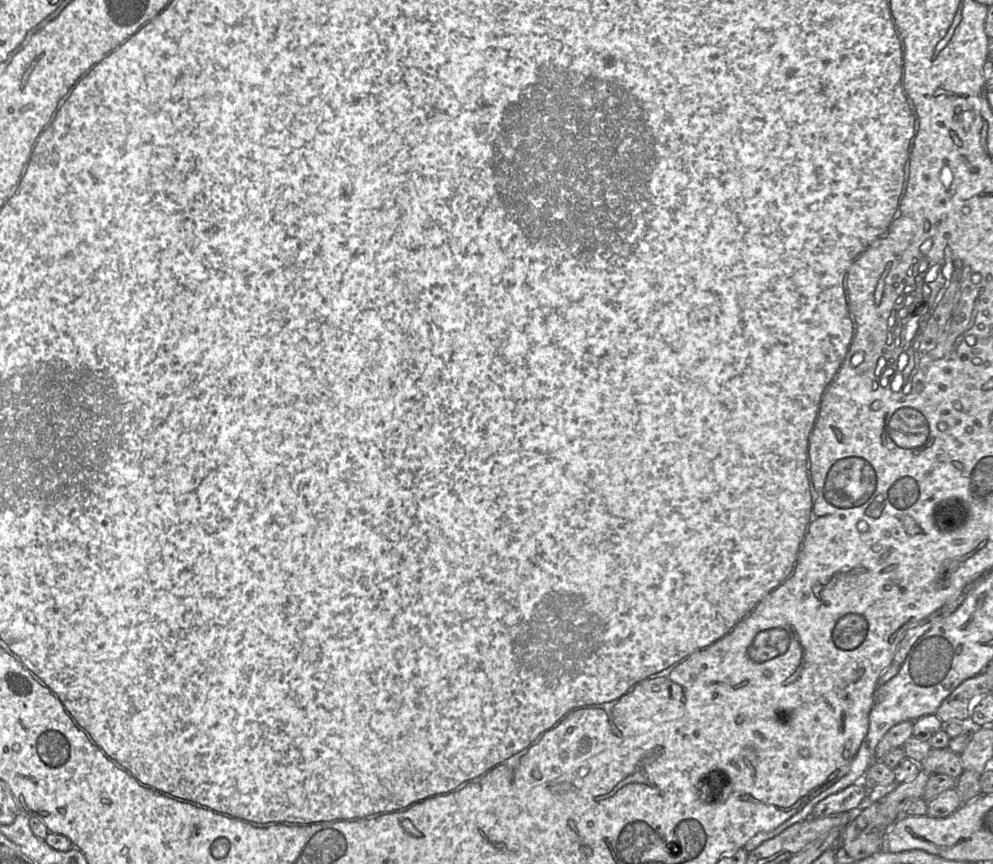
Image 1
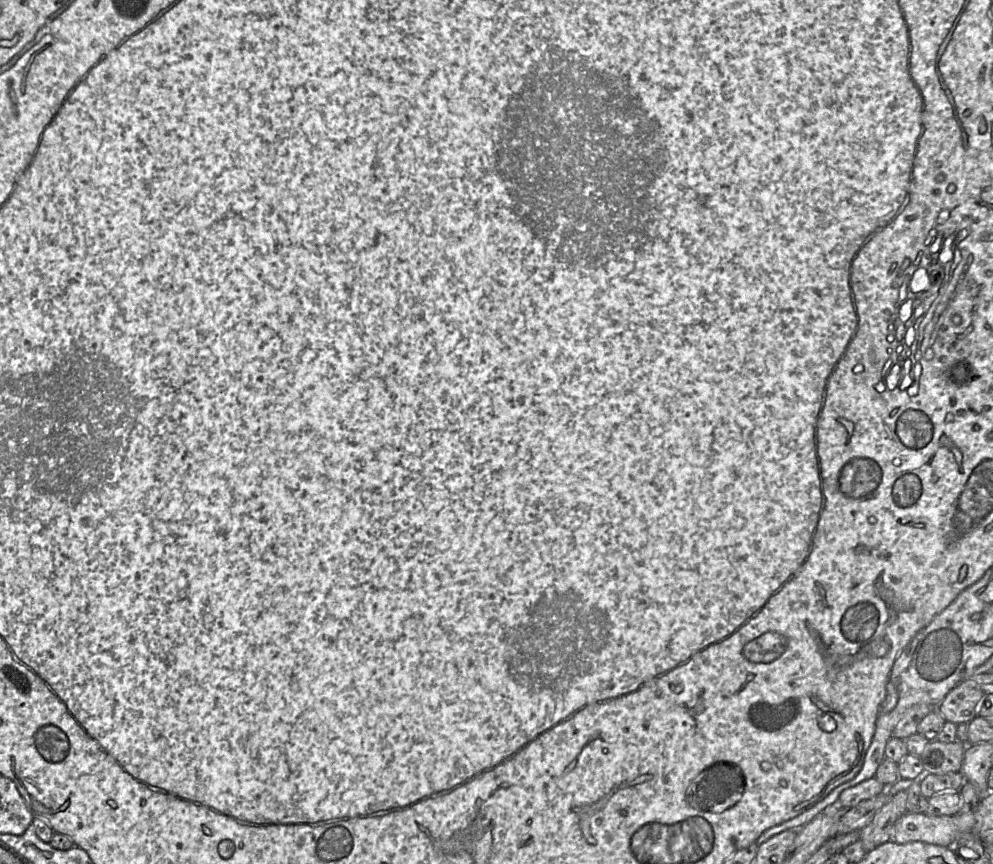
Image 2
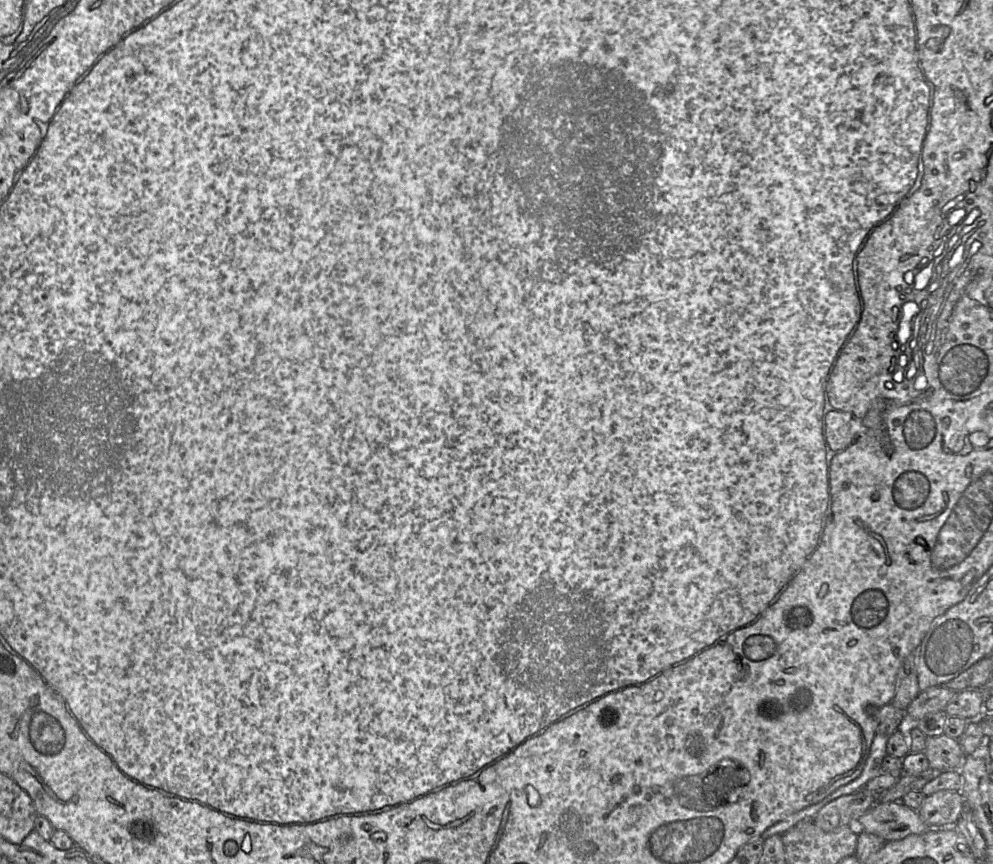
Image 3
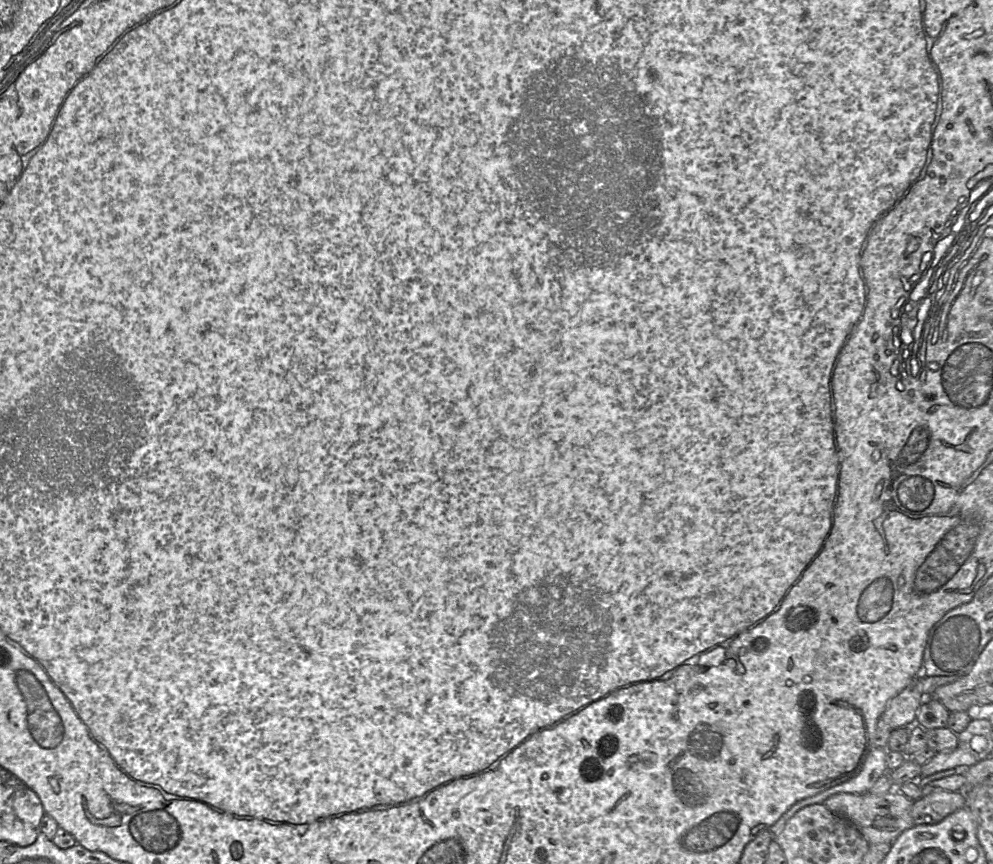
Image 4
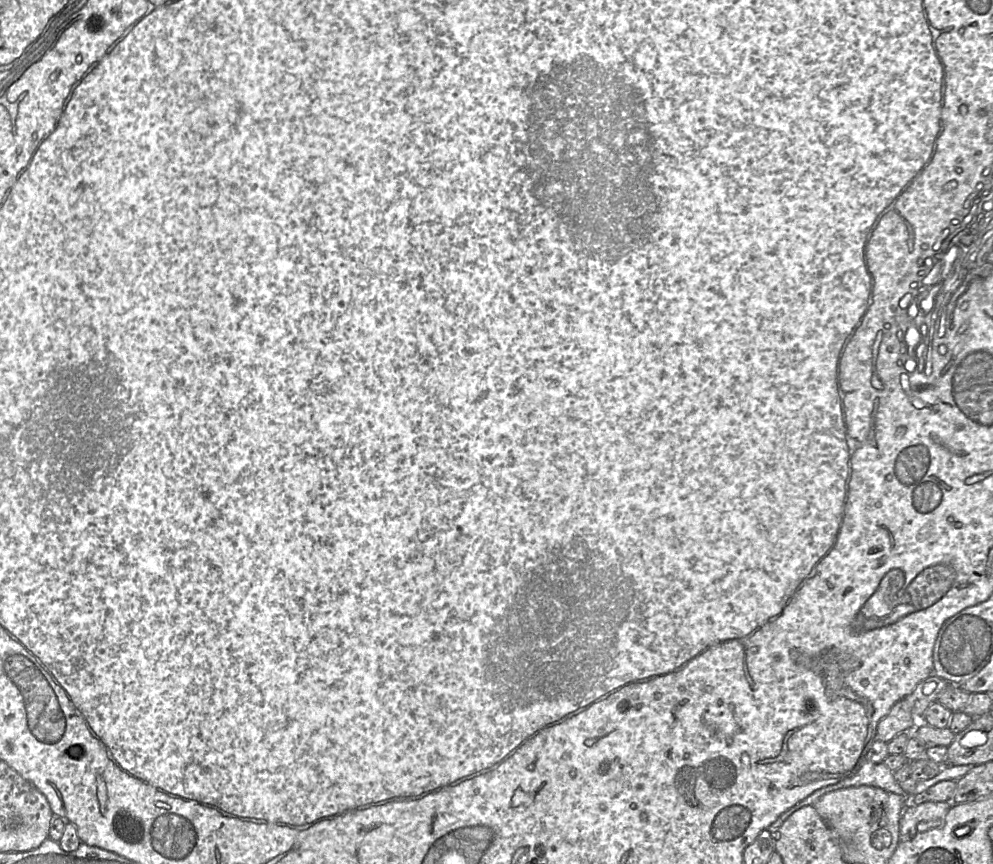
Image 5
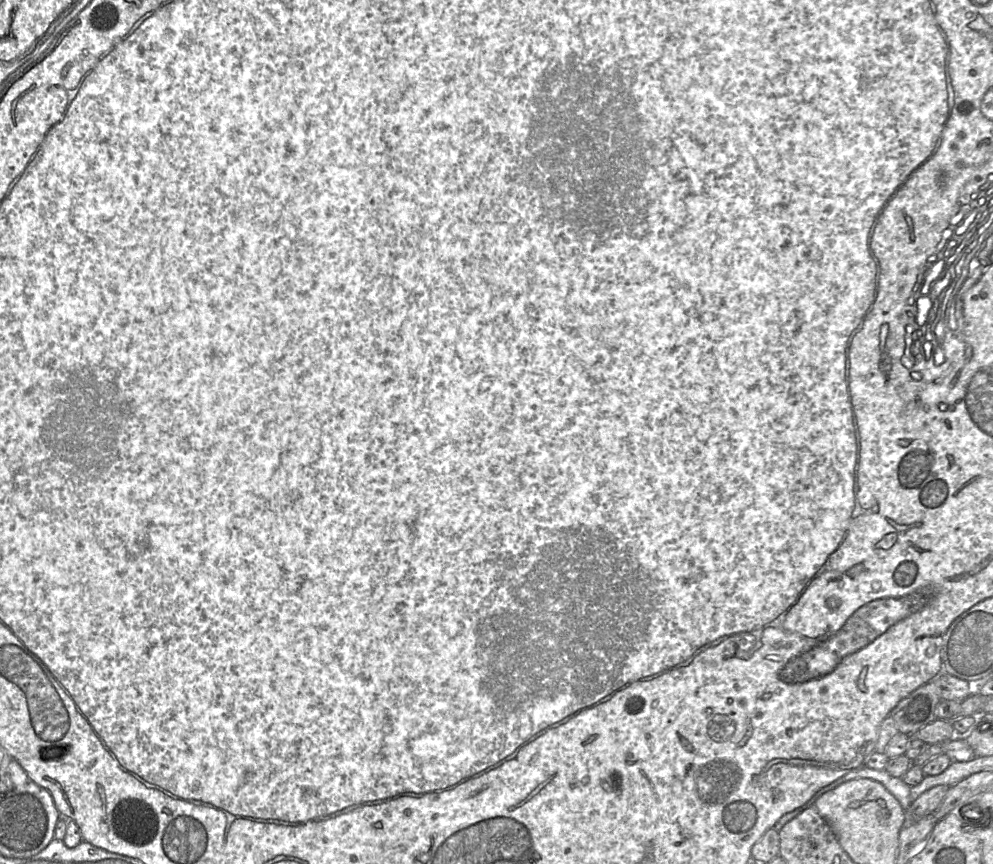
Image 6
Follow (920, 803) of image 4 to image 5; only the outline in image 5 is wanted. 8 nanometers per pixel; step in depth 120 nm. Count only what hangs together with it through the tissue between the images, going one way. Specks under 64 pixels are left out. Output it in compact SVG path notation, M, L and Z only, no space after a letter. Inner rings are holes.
M924 802L908 805L900 818L900 841L908 841L920 832L941 825L952 806L951 802Z

